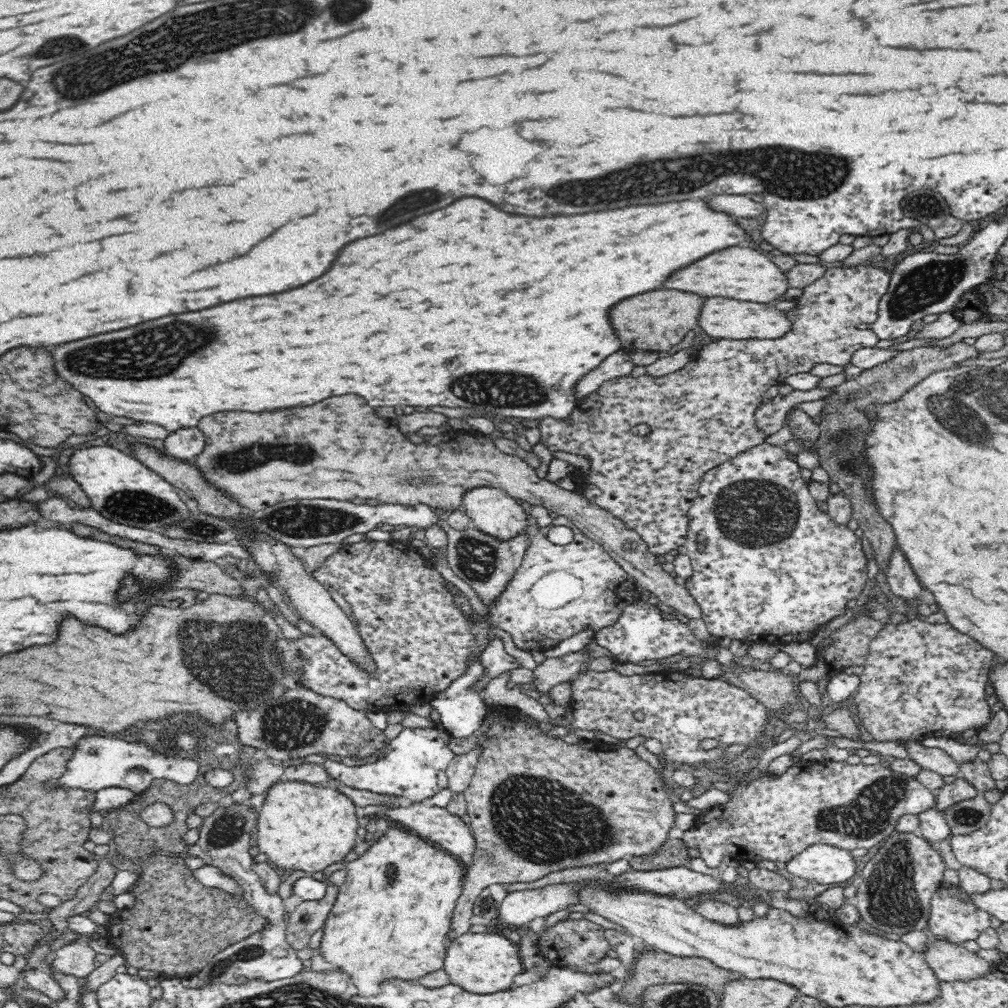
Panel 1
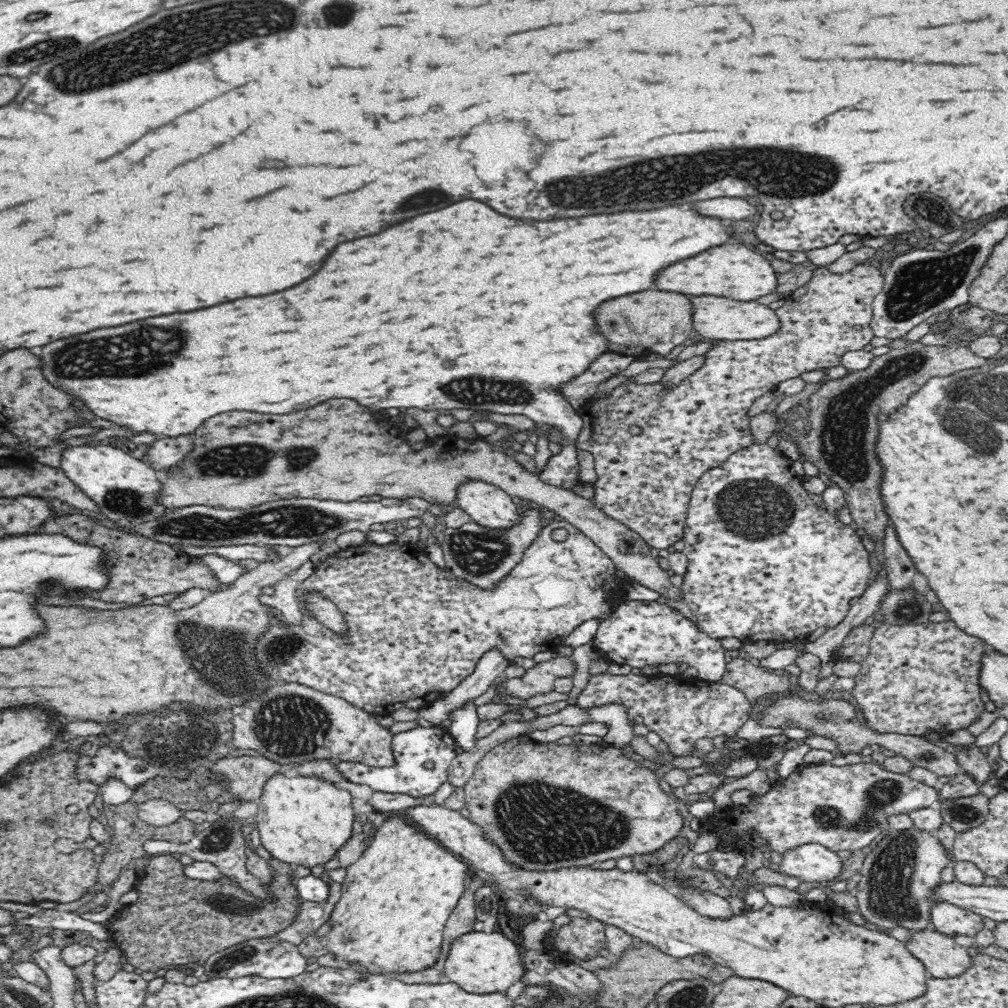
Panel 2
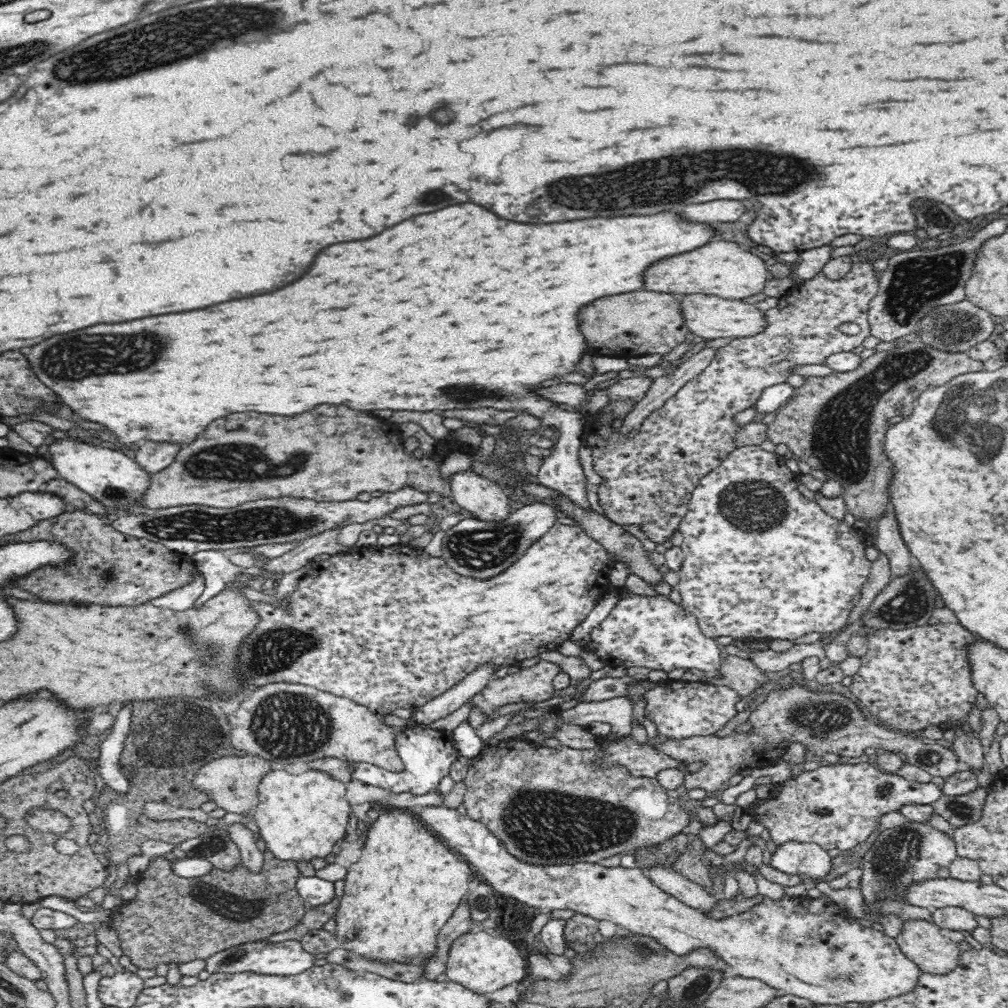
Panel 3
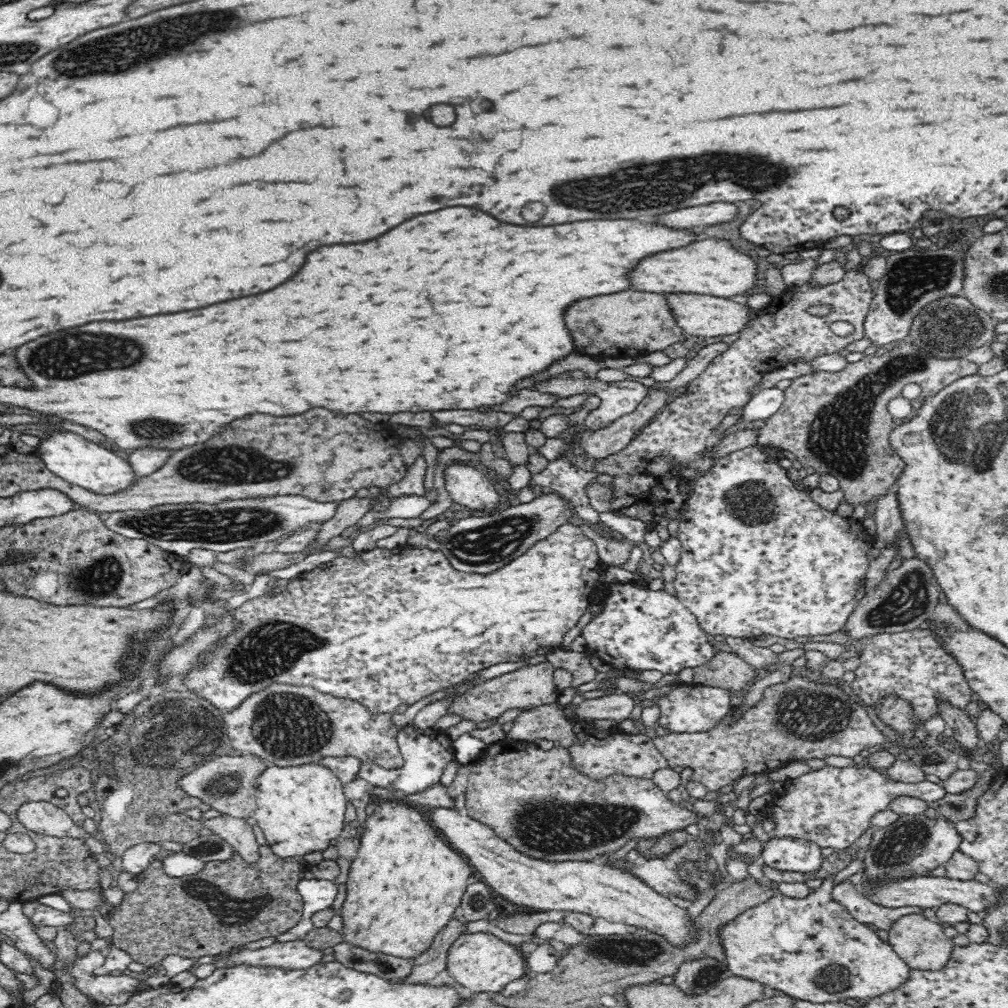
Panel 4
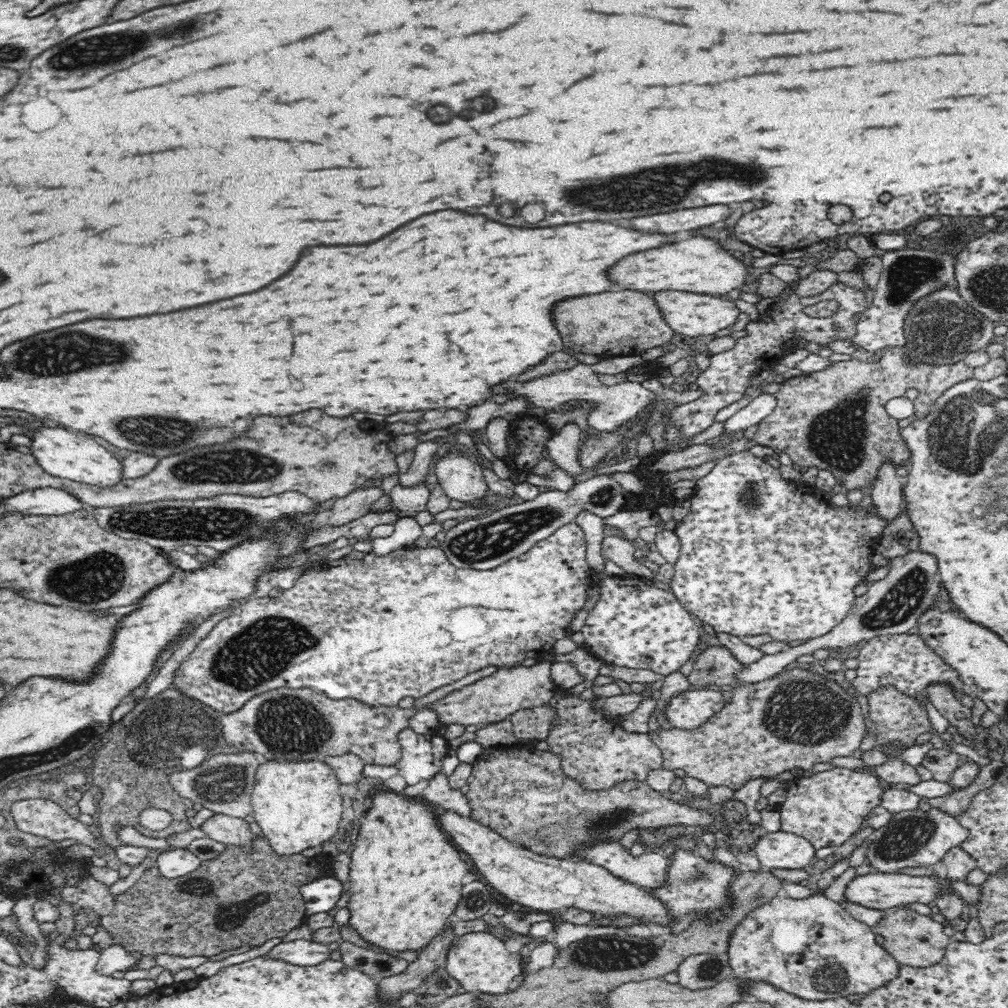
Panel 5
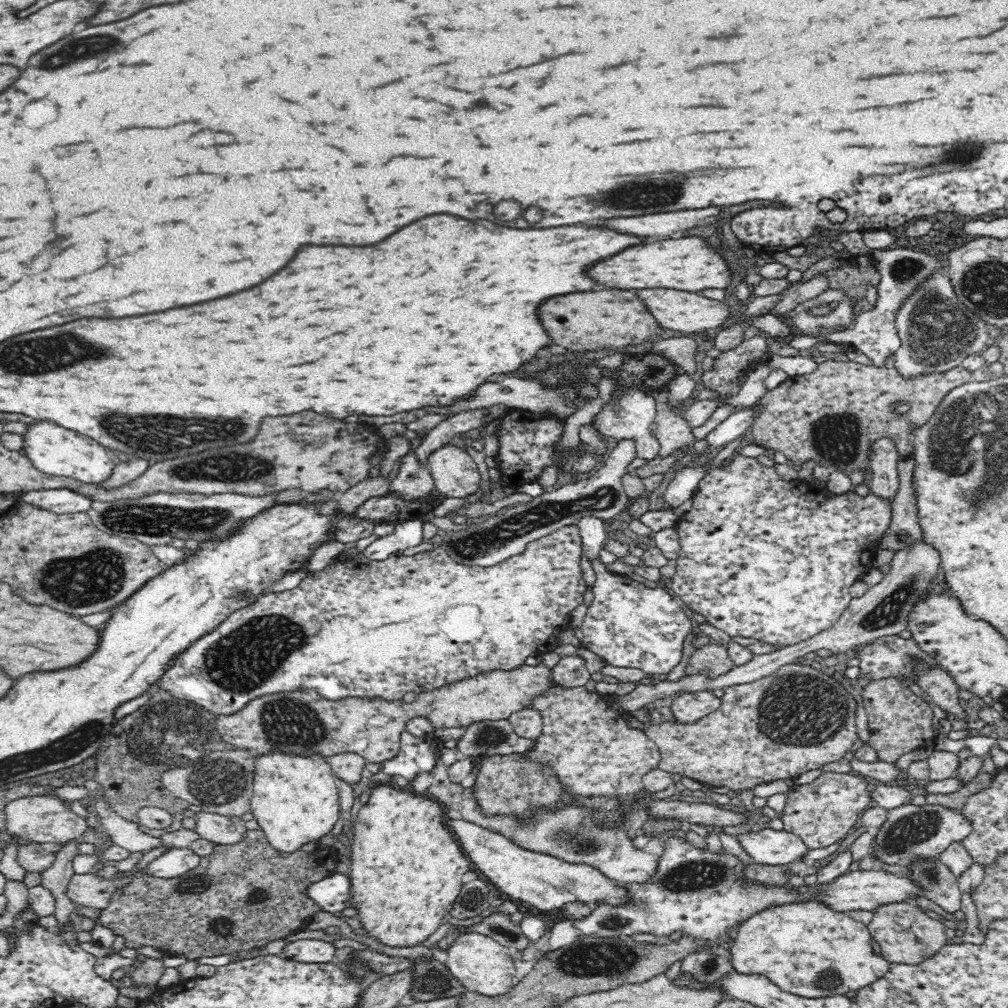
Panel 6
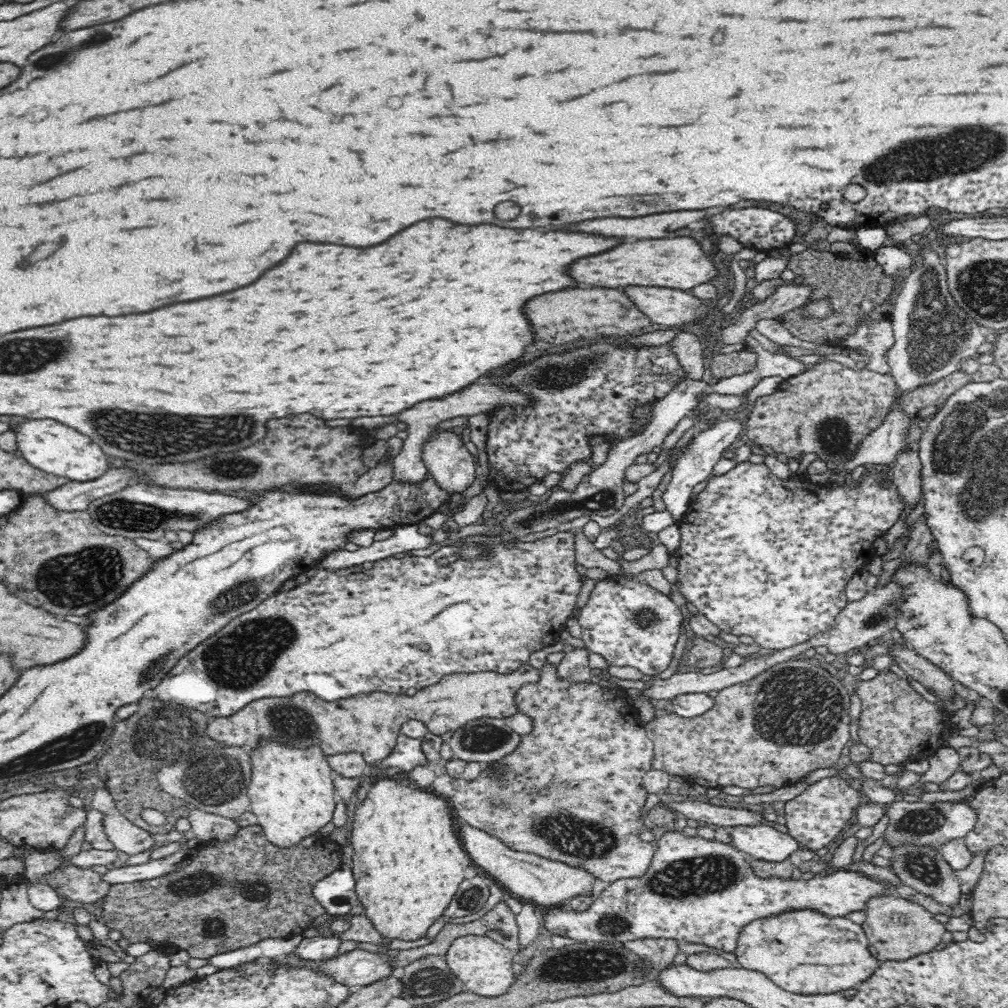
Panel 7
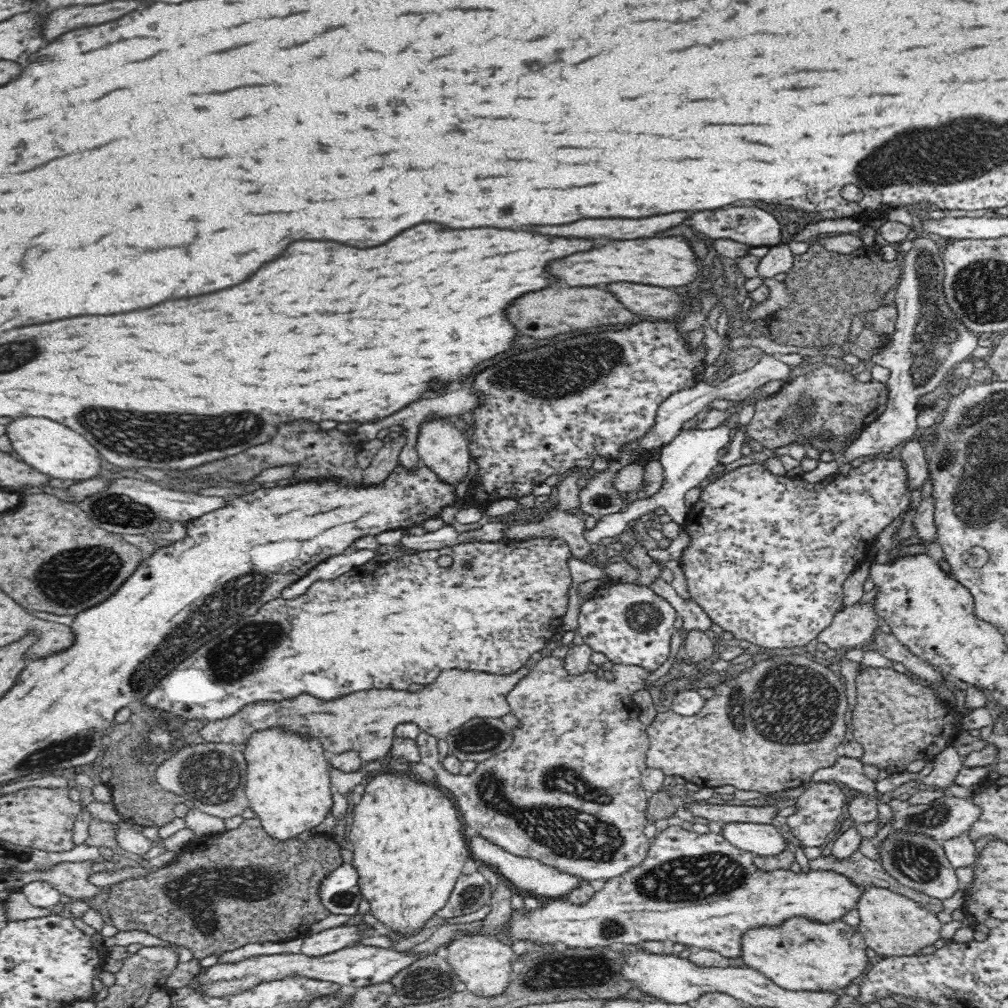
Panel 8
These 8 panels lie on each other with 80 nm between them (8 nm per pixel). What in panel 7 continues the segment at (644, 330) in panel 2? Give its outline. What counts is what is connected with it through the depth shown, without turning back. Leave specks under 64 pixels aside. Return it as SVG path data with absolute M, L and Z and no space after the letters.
M570 288L550 292L530 298L524 308L524 316L528 318L532 332L550 344L564 344L580 338L589 341L609 337L627 339L642 334L642 330L650 326L650 319L619 288Z

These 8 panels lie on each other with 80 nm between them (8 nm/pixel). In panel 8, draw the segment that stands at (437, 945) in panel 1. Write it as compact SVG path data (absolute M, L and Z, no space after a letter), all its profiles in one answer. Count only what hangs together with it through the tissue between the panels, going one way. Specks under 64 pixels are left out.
M378 772L370 775L362 799L354 806L352 820L348 842L354 847L353 865L359 874L358 886L363 898L370 902L371 912L397 934L418 933L424 922L446 904L462 874L464 862L472 857L468 840L462 833L459 810L450 793L434 782L416 780L411 772Z

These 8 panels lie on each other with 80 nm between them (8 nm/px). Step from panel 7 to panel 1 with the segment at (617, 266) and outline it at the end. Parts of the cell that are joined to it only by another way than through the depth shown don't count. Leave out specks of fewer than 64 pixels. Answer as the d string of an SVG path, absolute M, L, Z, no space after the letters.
M732 246L726 250L718 250L716 254L708 254L706 258L696 260L692 266L684 266L676 270L668 280L666 288L694 292L701 297L733 298L739 301L770 303L780 298L788 290L785 272L770 261L759 249Z

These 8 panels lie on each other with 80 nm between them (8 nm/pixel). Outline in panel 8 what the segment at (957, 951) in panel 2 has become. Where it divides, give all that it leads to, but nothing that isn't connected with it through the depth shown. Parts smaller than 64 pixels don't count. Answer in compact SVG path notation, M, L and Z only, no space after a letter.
M881 886L861 888L862 894L856 902L856 911L860 917L856 930L866 941L866 946L877 954L885 957L916 955L918 950L939 939L943 923L919 902Z

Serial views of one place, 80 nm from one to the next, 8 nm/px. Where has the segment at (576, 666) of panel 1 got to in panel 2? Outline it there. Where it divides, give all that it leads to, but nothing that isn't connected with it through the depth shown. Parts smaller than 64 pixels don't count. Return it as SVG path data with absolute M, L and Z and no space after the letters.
M558 657L548 662L540 662L526 670L520 678L503 678L496 684L480 702L502 703L505 700L525 700L532 696L548 694L554 691L556 679L575 672L575 662L572 658Z

